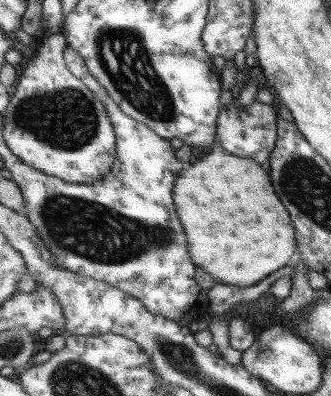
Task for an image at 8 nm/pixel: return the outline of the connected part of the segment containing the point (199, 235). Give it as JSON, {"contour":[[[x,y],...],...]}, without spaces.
{"contour":[[[216,143],[210,155],[198,163],[188,163],[181,171],[174,187],[178,215],[190,237],[190,253],[196,265],[202,265],[220,284],[248,287],[265,280],[271,273],[299,261],[298,241],[294,221],[274,191],[270,173],[254,159],[234,157],[221,144]]]}

